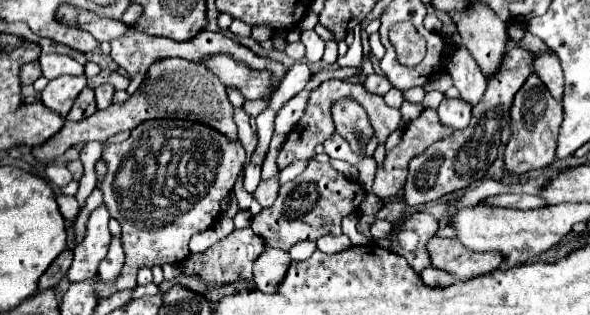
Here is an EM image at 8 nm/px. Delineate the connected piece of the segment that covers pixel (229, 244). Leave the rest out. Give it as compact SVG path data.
M251 227L245 229L233 229L233 233L229 233L229 237L217 241L217 245L213 245L209 251L205 253L197 253L197 255L189 255L183 263L181 263L181 271L185 275L193 275L199 277L201 281L221 287L227 283L235 283L237 279L245 279L249 281L251 275L251 267L253 261L265 251L265 243L251 231Z

